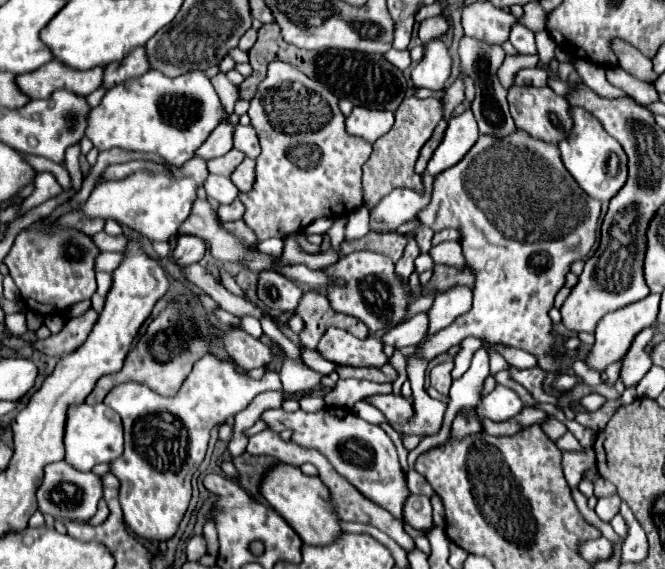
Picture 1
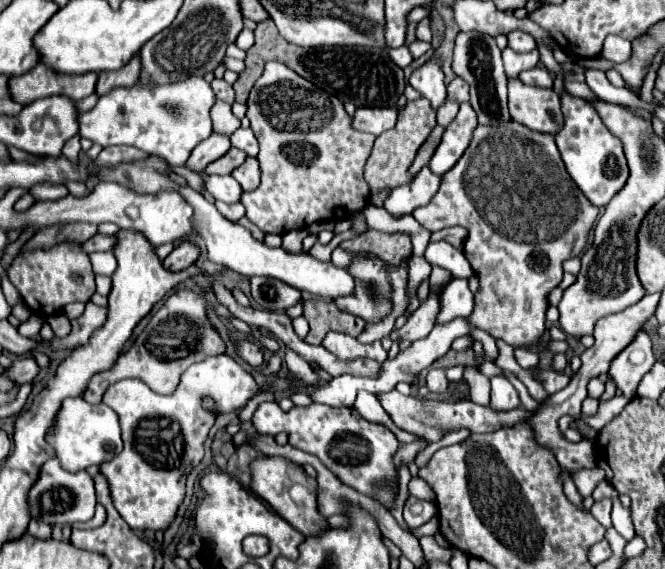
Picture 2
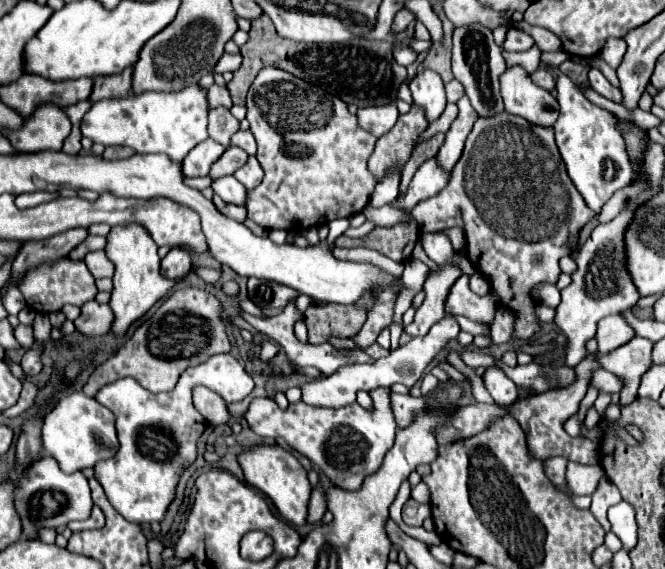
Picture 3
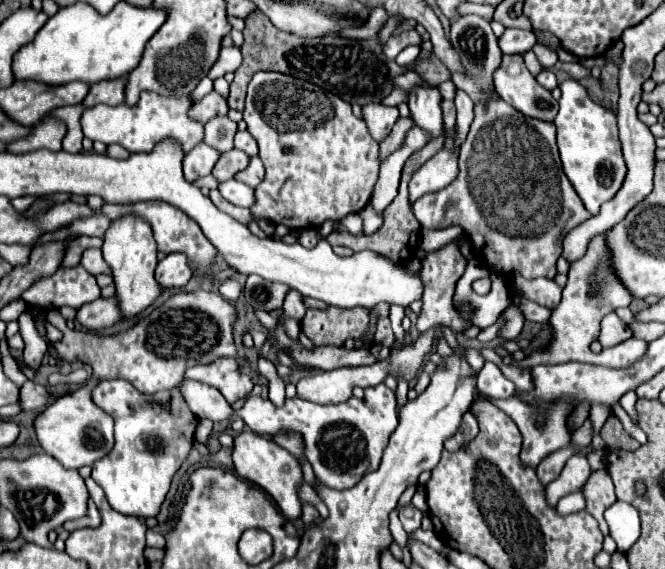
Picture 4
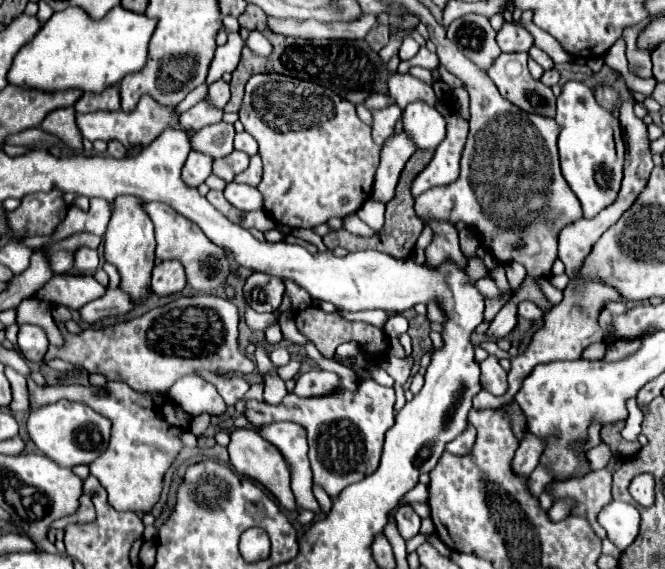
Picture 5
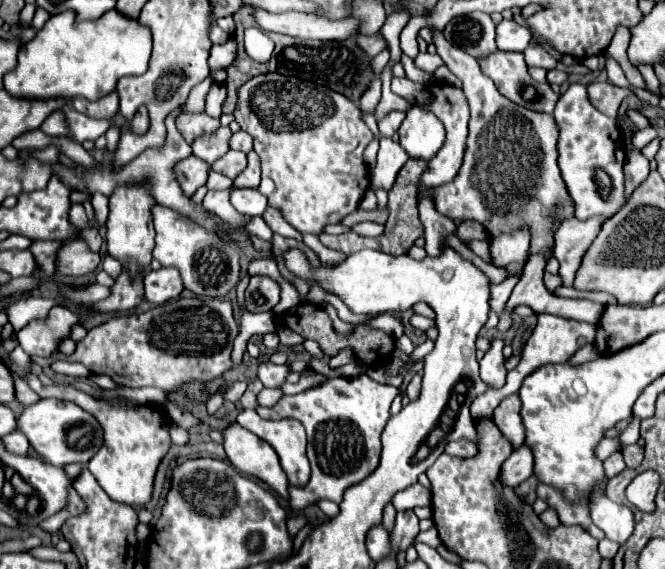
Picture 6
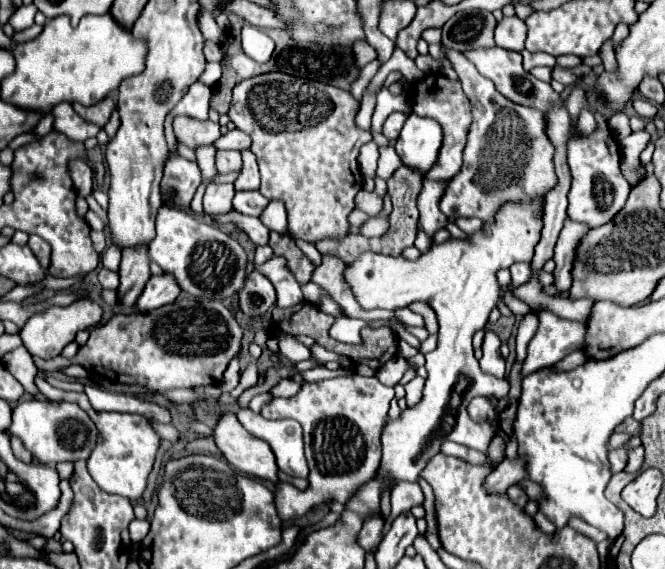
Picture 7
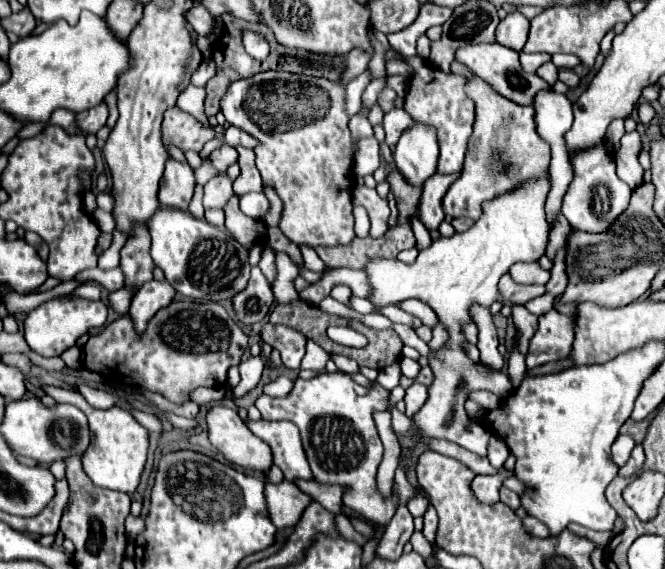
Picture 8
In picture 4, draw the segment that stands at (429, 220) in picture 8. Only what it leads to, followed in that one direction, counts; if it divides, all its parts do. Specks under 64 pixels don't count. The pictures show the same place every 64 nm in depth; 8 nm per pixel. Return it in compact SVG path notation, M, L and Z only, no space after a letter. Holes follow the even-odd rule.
M452 240L452 242L448 242L446 246L442 246L442 248L438 248L436 252L428 252L426 254L426 258L421 261L422 269L421 276L424 278L424 308L422 308L422 312L420 312L420 316L418 316L418 322L416 322L416 328L420 330L420 332L426 332L428 328L432 328L432 326L440 326L440 304L442 304L442 310L444 310L444 314L446 314L446 318L442 318L444 320L444 324L442 326L448 326L448 328L452 328L452 330L462 330L462 328L466 328L466 322L456 314L456 310L454 310L454 306L452 306L452 296L454 296L454 284L456 284L457 280L464 274L464 268L466 268L466 258L460 254L460 248L458 248L458 244L456 244L456 240Z

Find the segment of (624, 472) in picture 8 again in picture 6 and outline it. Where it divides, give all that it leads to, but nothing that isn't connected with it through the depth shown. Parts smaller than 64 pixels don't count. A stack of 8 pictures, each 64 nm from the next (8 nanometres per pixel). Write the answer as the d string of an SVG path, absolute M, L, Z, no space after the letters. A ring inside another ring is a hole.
M638 444L625 446L622 453L626 466L631 469L637 468L644 458L644 449Z

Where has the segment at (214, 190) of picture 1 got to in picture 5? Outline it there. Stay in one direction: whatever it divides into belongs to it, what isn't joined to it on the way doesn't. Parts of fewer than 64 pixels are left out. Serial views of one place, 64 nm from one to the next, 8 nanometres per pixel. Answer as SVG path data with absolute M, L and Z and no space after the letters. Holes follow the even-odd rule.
M230 182L224 190L226 200L232 202L232 206L244 210L244 212L252 212L252 210L264 210L262 208L262 196L258 192L258 188L254 186L244 186L244 184L236 184Z

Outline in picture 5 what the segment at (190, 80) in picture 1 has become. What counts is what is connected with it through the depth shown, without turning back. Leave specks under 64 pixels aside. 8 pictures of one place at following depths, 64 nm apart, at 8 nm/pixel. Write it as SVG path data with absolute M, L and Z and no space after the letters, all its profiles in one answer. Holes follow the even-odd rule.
M142 96L142 100L138 102L138 106L132 110L132 112L122 112L122 110L114 110L114 112L92 112L92 114L76 114L76 124L78 124L78 130L82 134L82 138L88 139L91 142L94 140L120 140L126 148L130 144L142 144L142 146L148 146L152 140L156 140L166 126L174 126L174 128L180 128L178 126L178 118L174 116L174 110L172 108L162 108L158 106L150 96Z

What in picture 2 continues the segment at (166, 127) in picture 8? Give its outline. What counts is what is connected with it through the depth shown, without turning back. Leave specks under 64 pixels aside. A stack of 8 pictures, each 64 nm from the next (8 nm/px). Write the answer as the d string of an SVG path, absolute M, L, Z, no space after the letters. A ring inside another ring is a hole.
M214 80L210 86L212 86L214 94L216 94L216 100L234 104L234 90L232 90L232 86L230 86L228 82L224 82L224 80Z

